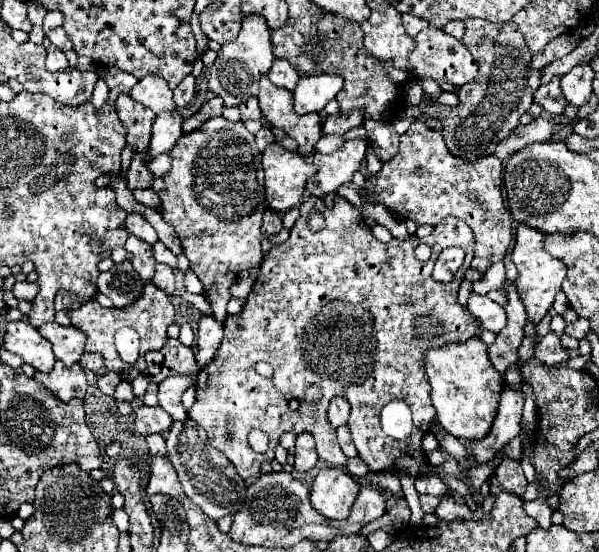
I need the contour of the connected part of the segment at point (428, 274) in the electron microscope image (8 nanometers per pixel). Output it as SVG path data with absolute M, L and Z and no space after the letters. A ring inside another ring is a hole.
M308 196L300 206L300 218L296 220L290 236L284 244L272 246L260 264L260 274L252 286L252 292L244 304L242 312L236 316L228 316L224 320L224 338L214 358L198 372L196 380L196 402L188 410L188 416L198 422L214 448L226 454L226 458L236 466L236 472L242 478L252 478L260 474L260 464L270 462L274 458L274 448L284 432L300 434L310 432L316 440L318 456L334 466L344 466L346 456L342 454L336 442L336 430L330 426L326 418L328 402L335 396L343 396L350 402L350 432L358 450L358 456L366 462L370 472L384 474L410 474L410 476L426 476L430 472L430 463L422 449L424 432L428 432L430 422L436 412L430 402L430 386L426 382L422 354L428 348L438 348L444 342L466 342L472 336L480 336L480 324L470 316L470 310L458 302L458 282L464 278L464 272L470 268L474 256L474 236L466 222L458 218L444 218L434 226L434 232L426 238L410 236L408 240L392 238L382 244L374 238L370 226L364 222L360 210L350 204L342 196L334 196L332 206L326 206L322 198ZM310 208L316 208L326 218L326 228L320 232L310 232L306 226L306 218ZM418 242L428 242L432 246L432 258L428 262L418 262L414 256L414 248ZM458 246L466 252L464 264L452 282L440 284L432 280L432 266L438 254L448 248ZM426 316L430 320L440 322L444 326L444 334L440 336L416 336L416 318ZM256 362L268 362L274 368L274 376L262 378L256 374ZM308 384L316 384L322 388L324 398L318 404L306 404L300 396L304 396L304 388ZM288 396L298 396L300 408L296 412L282 410L282 398L288 402ZM390 400L404 400L414 416L414 428L410 436L402 442L392 440L384 434L380 426L380 410ZM260 428L270 438L270 448L266 454L256 454L246 436L250 430Z

